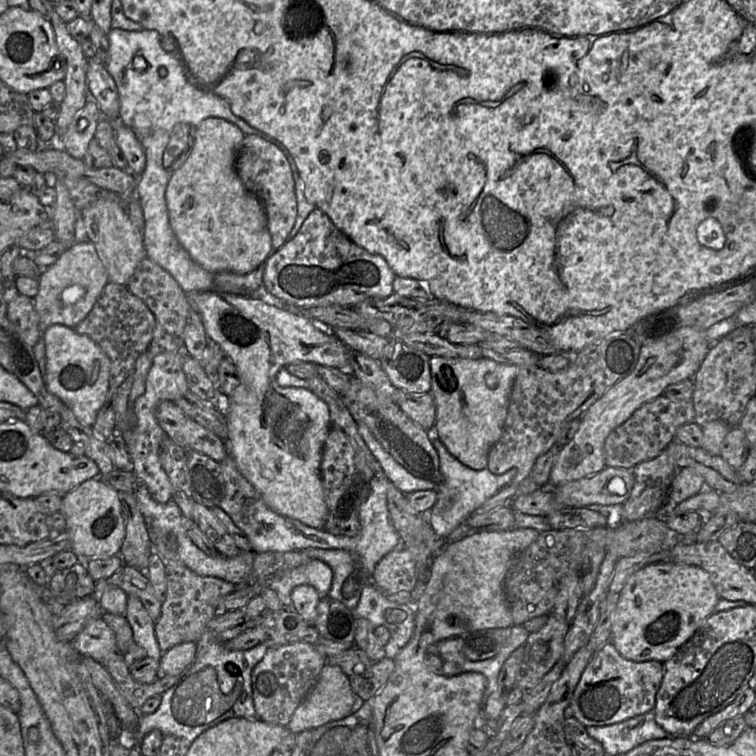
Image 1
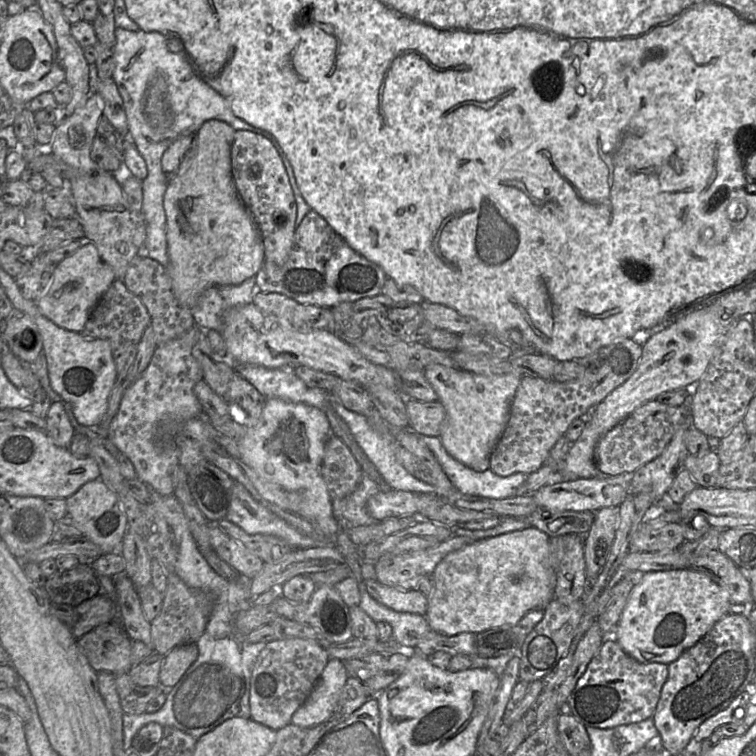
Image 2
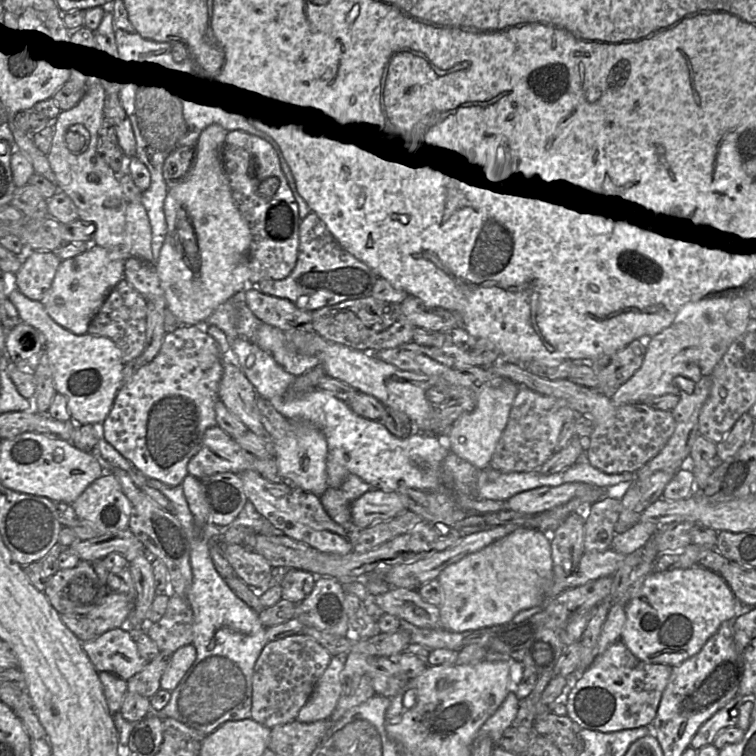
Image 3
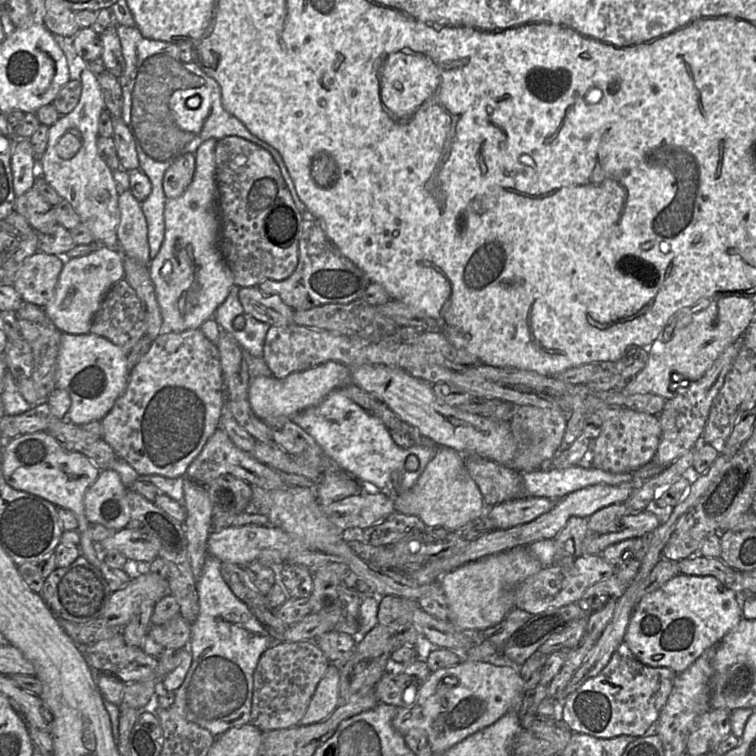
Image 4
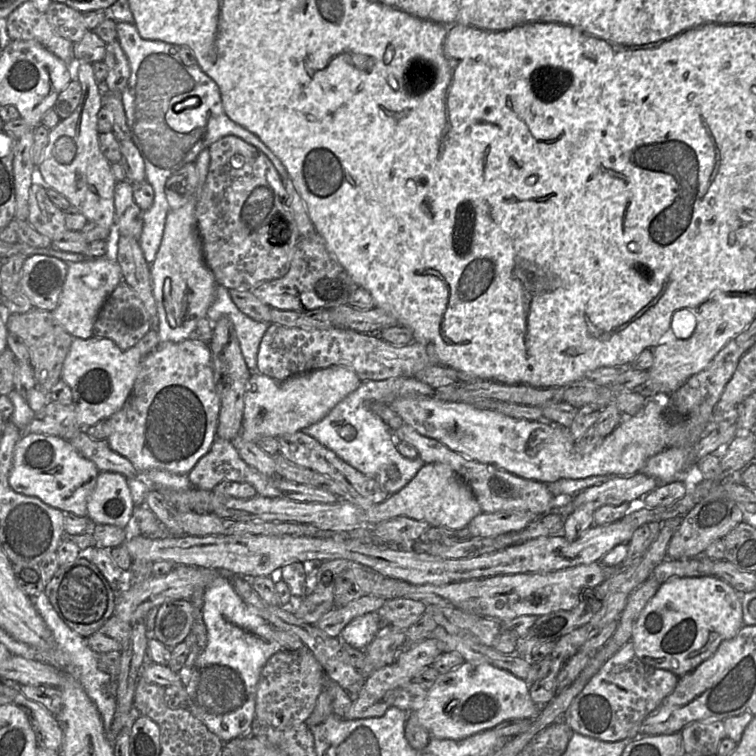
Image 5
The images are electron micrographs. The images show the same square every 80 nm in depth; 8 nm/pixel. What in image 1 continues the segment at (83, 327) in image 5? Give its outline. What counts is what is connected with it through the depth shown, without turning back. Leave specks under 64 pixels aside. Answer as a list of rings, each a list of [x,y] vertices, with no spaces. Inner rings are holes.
[[[73,243],[53,265],[44,268],[39,277],[39,290],[33,303],[40,318],[41,337],[52,325],[75,328],[90,313],[108,282],[108,272],[94,244]]]

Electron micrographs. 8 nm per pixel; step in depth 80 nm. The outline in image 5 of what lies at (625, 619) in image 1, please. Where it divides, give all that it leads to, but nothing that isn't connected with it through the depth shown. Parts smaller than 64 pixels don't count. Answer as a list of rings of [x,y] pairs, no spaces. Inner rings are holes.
[[[714,576],[672,577],[640,612],[631,641],[642,662],[681,677],[711,657],[722,641],[735,637],[743,625],[741,594],[726,581]]]

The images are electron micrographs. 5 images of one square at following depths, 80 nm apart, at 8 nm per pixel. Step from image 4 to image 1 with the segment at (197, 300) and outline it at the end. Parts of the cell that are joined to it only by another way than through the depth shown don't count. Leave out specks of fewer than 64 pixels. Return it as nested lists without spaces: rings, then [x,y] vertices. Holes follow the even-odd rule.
[[[207,118],[203,120],[194,130],[194,145],[190,155],[180,168],[170,174],[169,182],[166,188],[165,199],[169,215],[169,223],[176,238],[182,247],[188,252],[190,258],[210,273],[225,271],[244,275],[255,270],[259,265],[266,261],[270,254],[276,251],[272,248],[271,235],[267,227],[267,217],[261,201],[256,195],[249,192],[245,188],[236,172],[236,152],[244,137],[245,134],[236,125],[225,119]]]

